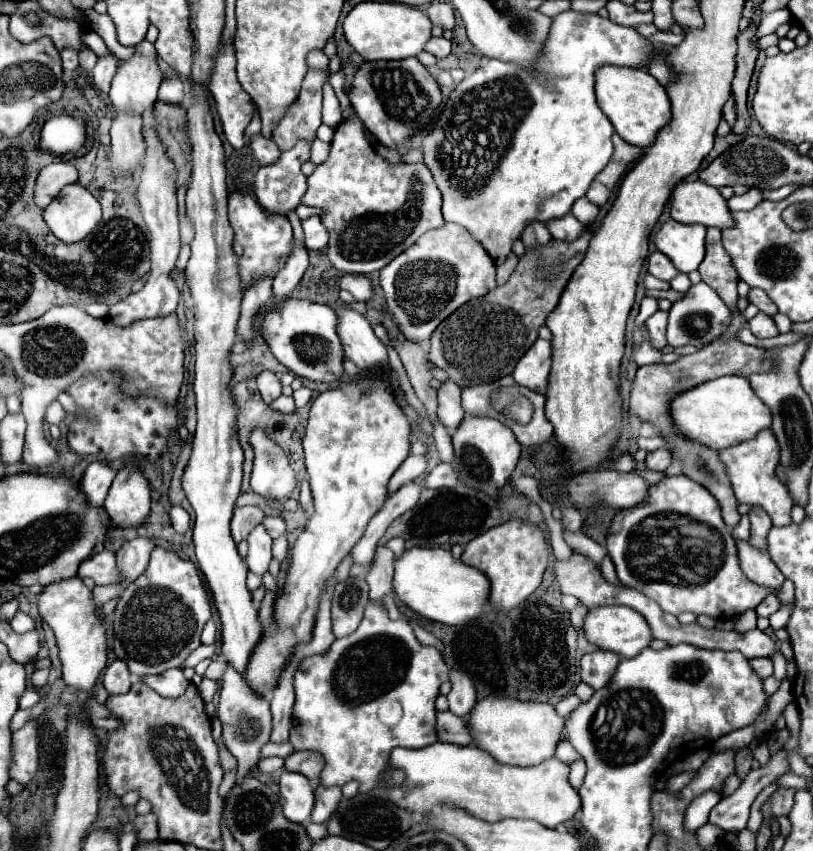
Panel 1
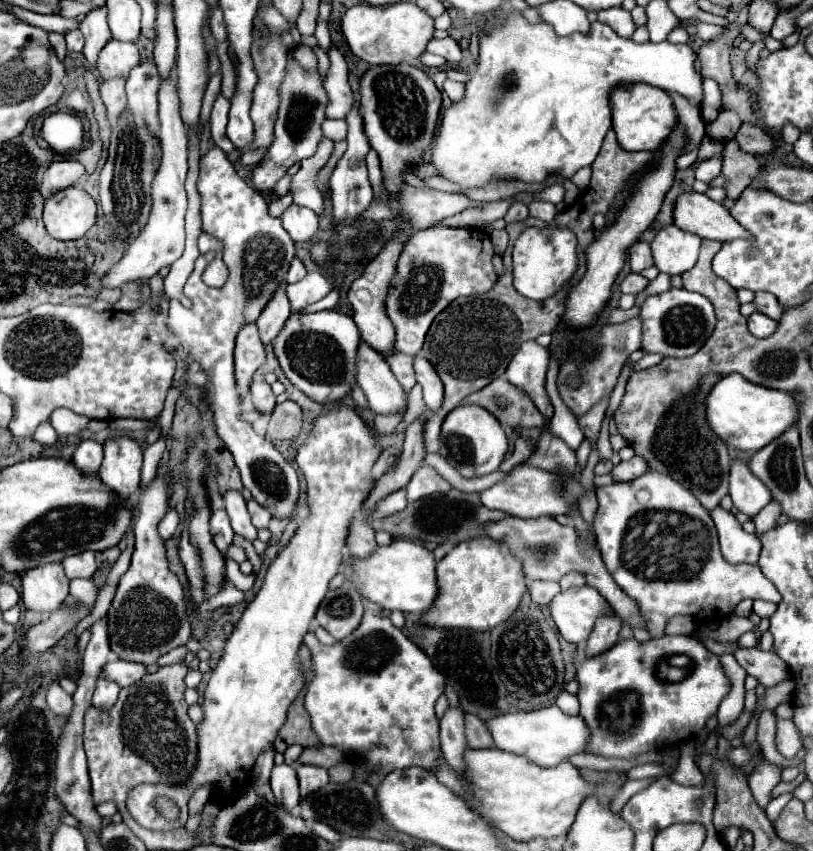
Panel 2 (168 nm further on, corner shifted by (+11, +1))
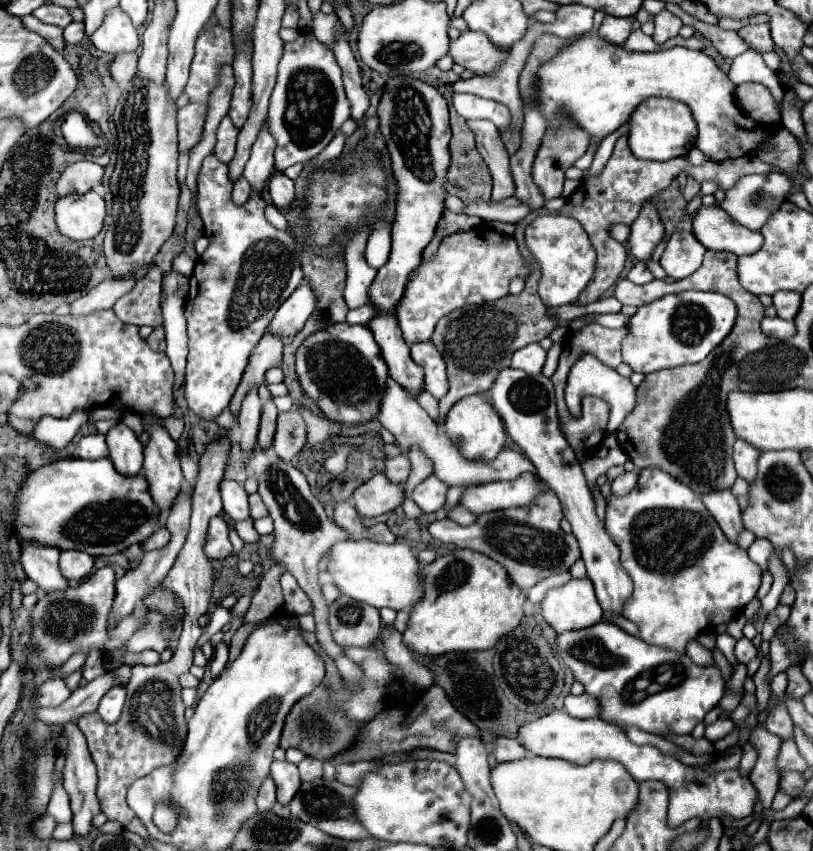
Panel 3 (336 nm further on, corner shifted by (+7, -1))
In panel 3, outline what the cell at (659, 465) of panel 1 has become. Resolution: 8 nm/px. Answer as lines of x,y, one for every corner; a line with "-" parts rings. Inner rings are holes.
638,470
624,472
624,474
620,474
618,478
612,480
612,492
624,496
624,494
628,494
632,490
632,486
636,486
636,482
638,482

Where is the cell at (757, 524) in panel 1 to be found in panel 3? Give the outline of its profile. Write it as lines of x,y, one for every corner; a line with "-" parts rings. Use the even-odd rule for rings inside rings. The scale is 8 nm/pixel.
736,440
734,444
734,464
740,478
744,478
748,484
756,480
756,458
760,452
754,446
744,444
744,440

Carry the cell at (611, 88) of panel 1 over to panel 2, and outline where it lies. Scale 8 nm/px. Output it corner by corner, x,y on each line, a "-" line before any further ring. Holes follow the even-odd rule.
634,84
616,88
612,94
612,128
620,140
620,146
624,150
650,150
656,152
672,134
674,126
678,124
676,108
672,104
672,98
650,84

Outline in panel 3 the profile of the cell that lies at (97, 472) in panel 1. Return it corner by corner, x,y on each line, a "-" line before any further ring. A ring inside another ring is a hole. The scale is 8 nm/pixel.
90,434
84,436
78,444
76,450
78,458
90,458
90,460
98,460
98,458
106,458
108,456
108,446
102,434

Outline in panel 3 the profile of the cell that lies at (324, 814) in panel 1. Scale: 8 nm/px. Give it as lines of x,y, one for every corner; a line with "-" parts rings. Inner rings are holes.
308,756
308,758
304,758
304,760
298,764
298,770
300,770
302,782
312,782
312,780
324,776
324,762

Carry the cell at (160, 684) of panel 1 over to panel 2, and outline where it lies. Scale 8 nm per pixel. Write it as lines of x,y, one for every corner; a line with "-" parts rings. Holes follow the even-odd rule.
116,660
116,662
108,662
104,666
104,676
112,682
116,682
118,686
130,686
134,682
138,682
146,672
144,664
136,664
136,662
128,662
128,660

